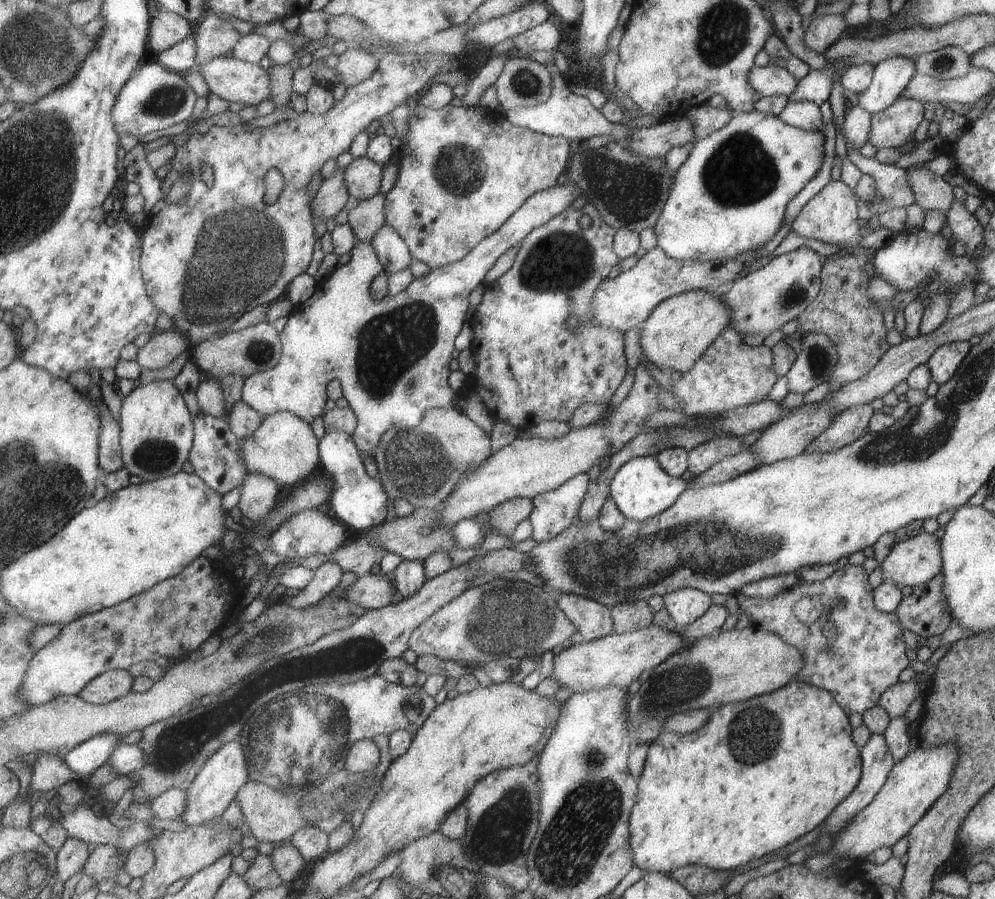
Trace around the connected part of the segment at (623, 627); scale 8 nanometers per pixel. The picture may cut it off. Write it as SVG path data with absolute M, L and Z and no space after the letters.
M644 599L618 603L611 608L611 615L613 630L622 634L649 627L653 624L655 612Z

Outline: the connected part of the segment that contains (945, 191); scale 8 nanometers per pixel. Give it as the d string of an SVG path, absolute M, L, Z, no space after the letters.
M924 163L905 169L915 202L924 210L938 209L946 211L955 199L953 186L945 176L935 174Z

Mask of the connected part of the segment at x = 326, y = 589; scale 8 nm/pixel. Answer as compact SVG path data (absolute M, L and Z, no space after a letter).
M330 559L325 565L316 568L316 578L304 590L300 590L298 595L292 597L285 595L285 603L298 609L314 605L328 596L339 585L345 574L342 565Z

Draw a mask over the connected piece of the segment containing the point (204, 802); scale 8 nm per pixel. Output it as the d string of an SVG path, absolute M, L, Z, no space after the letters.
M239 740L226 744L208 761L199 778L195 780L194 786L189 789L188 812L181 818L192 827L206 825L206 822L214 818L221 820L222 814L232 806L232 802L243 790L243 786L250 781L250 766L248 766L248 754L244 744Z

